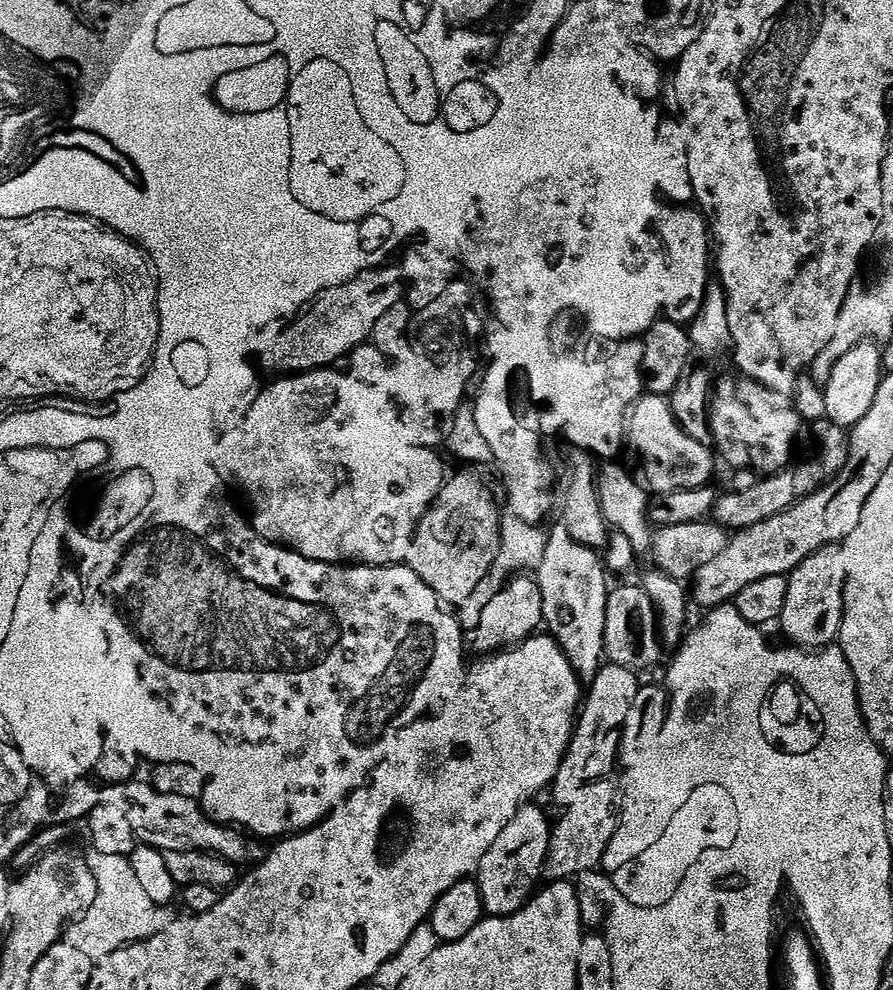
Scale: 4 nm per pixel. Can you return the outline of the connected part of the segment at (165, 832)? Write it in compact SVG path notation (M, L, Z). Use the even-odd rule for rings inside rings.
M148 782L143 788L130 787L128 792L136 792L136 800L128 800L128 808L124 808L124 812L128 812L128 824L132 824L132 810L134 810L134 806L142 804L142 798L150 798L150 806L144 808L146 820L150 820L150 824L160 822L160 824L154 824L150 828L144 828L144 830L136 828L136 832L140 832L139 843L141 845L157 848L163 853L207 852L236 866L240 866L240 863L252 852L252 844L247 840L249 837L243 831L232 826L224 827L216 824L195 799L179 796L176 793L157 792L153 785Z

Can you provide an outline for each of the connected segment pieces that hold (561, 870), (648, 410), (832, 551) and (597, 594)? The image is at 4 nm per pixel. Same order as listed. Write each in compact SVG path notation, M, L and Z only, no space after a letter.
M605 778L584 784L574 794L574 798L563 805L564 813L561 814L560 821L555 821L550 838L550 850L546 854L542 873L545 881L572 880L591 868L601 867L606 850L620 824L618 805L622 799L622 792L617 785L615 788L610 780Z
M651 394L641 395L640 399L632 405L630 415L626 420L626 440L632 443L632 448L636 451L636 456L640 459L640 472L642 484L649 493L666 494L674 490L694 490L695 488L707 488L713 483L712 475L716 472L716 460L713 449L708 448L703 443L703 439L689 434L678 421L672 412L671 403L663 396L653 396Z
M829 546L810 554L806 562L802 562L788 576L786 590L786 606L782 606L782 614L778 621L781 628L789 636L793 645L805 650L823 650L837 643L842 626L842 618L846 614L846 589L848 587L848 559L843 547Z
M561 526L551 530L544 556L536 569L536 581L543 598L543 623L586 686L590 686L600 672L606 652L605 608L610 591L606 578L605 564L595 549L576 543Z

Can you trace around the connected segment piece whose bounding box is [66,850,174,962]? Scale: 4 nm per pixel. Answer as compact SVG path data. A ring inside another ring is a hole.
M97 850L92 853L96 857L96 876L100 876L100 900L96 900L92 916L88 916L88 920L84 920L80 928L67 929L66 943L74 946L74 950L82 950L86 958L99 962L105 960L111 952L125 948L127 944L149 940L172 923L174 916L173 913L168 913L167 907L154 903L146 895L146 890L142 890L137 876L134 875L132 861L127 855L104 854Z

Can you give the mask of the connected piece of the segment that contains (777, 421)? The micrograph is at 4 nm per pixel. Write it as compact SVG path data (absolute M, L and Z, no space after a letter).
M735 375L724 376L715 381L710 401L710 413L708 424L710 425L710 436L716 439L714 448L717 453L729 464L729 469L752 468L761 474L783 472L785 468L793 463L792 451L796 448L796 439L800 436L800 416L796 413L793 402L787 396L780 396L774 390L766 386L756 384L747 378L737 379Z

